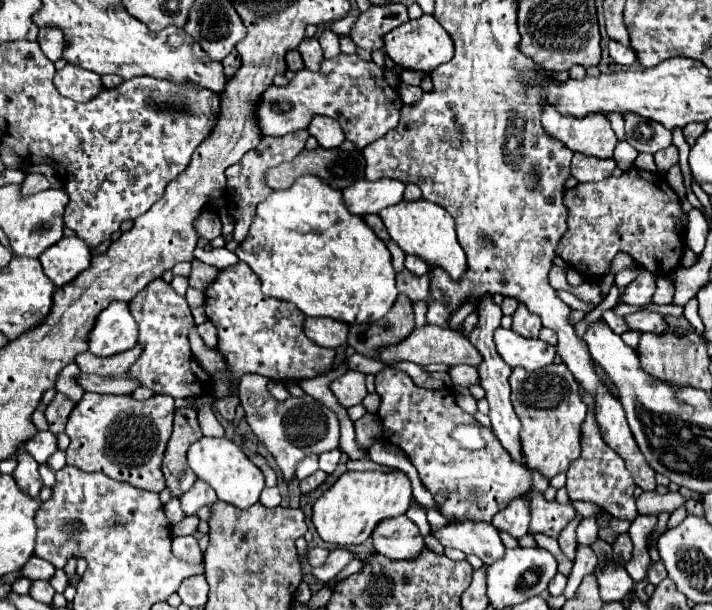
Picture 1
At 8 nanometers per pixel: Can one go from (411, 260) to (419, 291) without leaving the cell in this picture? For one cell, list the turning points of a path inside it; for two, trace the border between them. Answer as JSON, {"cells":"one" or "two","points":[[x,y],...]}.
{"cells":"two","points":[[405,267],[416,276],[422,276],[422,274],[429,274]]}

